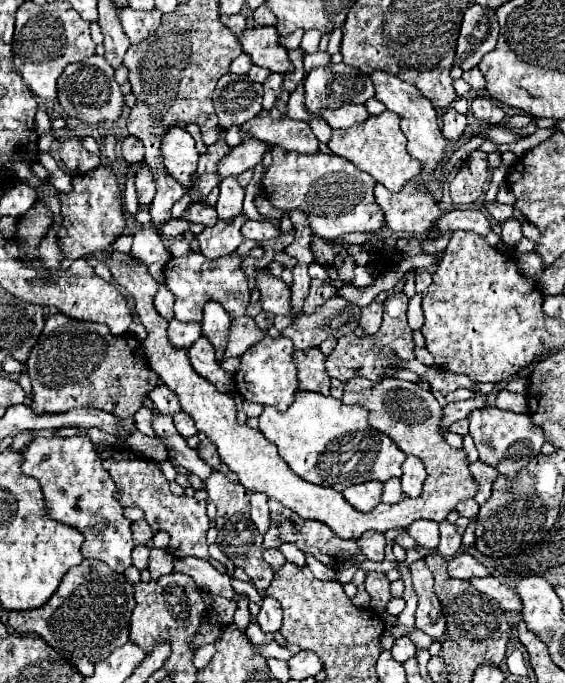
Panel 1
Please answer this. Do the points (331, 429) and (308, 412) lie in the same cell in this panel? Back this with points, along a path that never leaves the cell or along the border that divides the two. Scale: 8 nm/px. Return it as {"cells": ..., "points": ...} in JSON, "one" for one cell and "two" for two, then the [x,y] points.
{"cells":"one","points":[[317,427]]}

